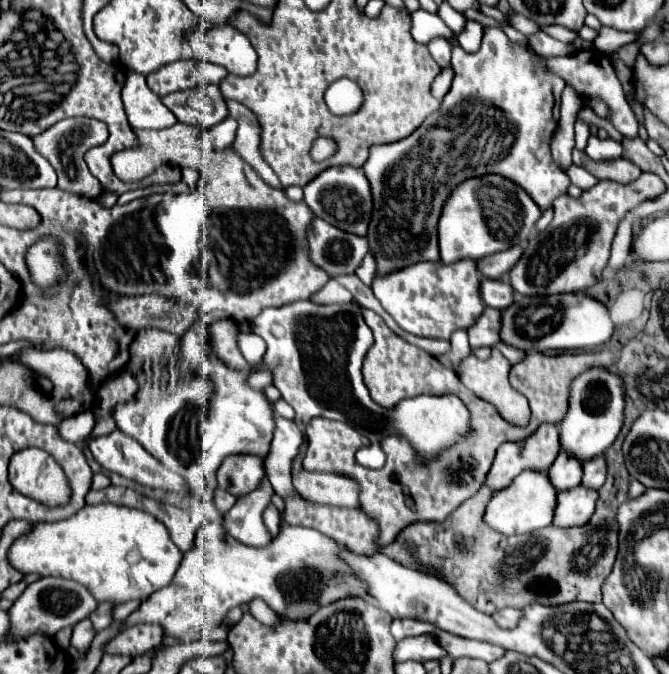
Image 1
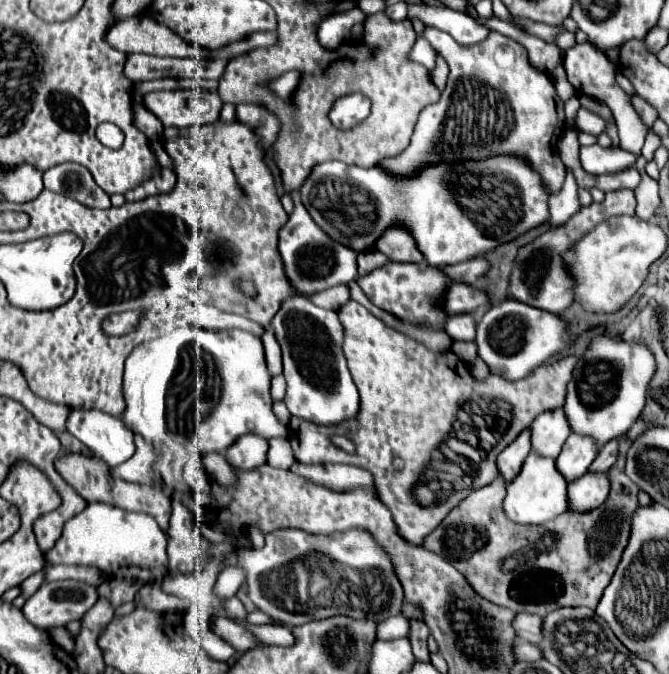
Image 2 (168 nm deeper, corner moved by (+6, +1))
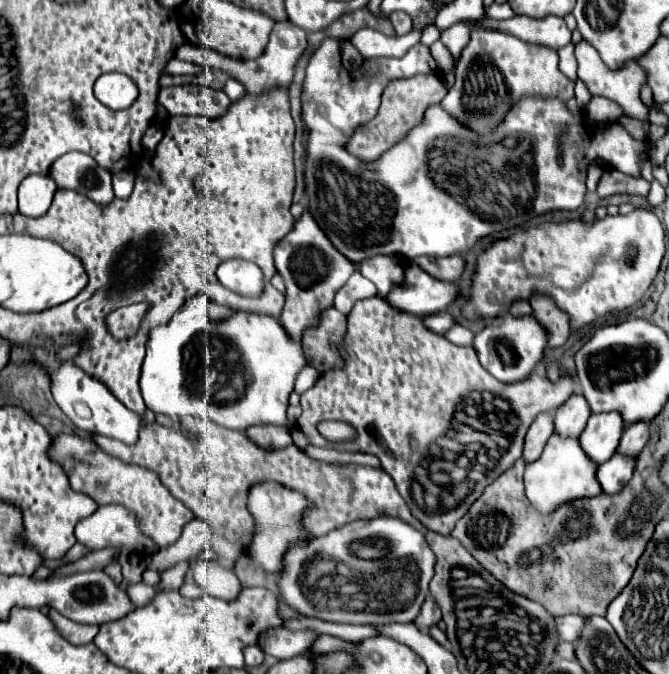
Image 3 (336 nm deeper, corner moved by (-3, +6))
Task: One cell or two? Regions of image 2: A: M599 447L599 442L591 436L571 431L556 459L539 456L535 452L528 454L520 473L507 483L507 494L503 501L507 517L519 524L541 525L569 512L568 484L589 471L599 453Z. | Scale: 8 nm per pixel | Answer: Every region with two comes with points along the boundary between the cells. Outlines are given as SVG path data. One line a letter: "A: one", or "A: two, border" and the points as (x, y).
A: two, border (555, 459), (555, 466), (568, 483)

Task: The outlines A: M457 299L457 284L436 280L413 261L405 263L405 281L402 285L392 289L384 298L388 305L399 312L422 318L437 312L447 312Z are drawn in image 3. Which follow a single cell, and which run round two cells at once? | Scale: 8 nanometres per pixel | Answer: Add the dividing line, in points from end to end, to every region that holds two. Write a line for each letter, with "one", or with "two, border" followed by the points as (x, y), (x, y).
A: one

